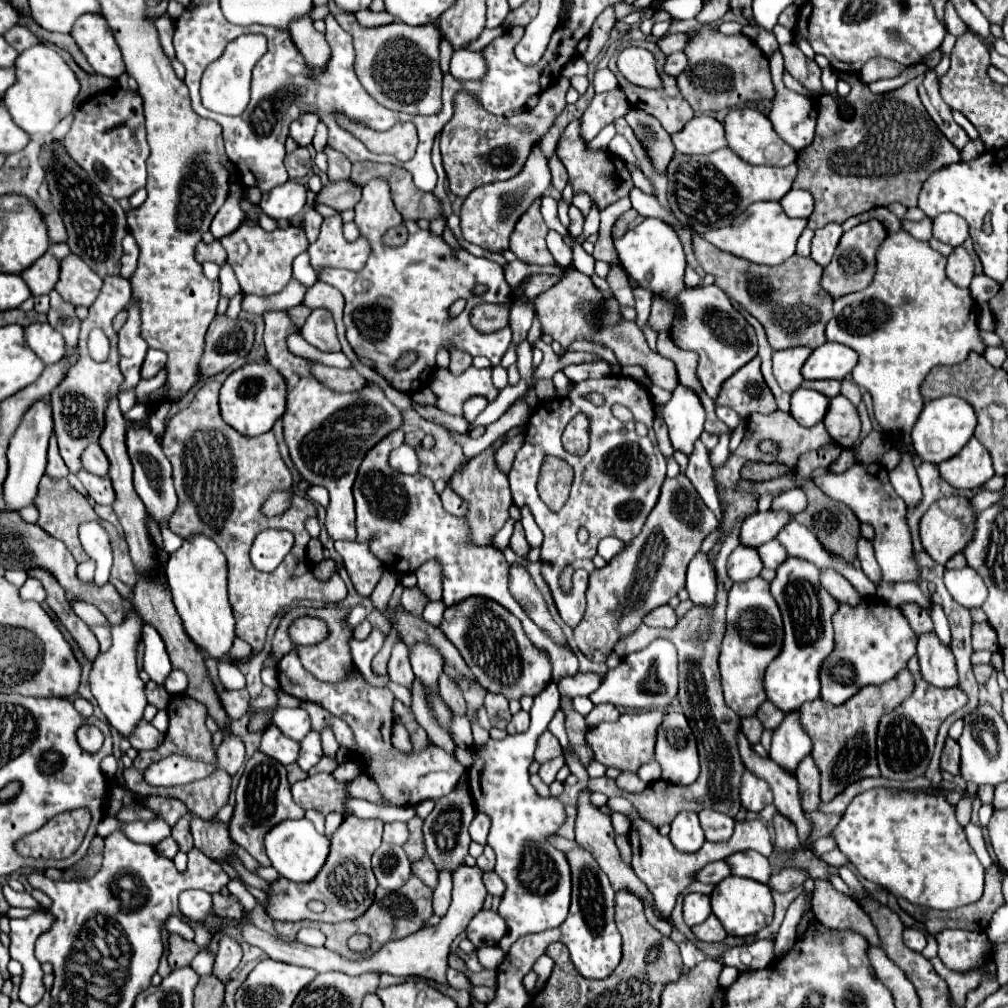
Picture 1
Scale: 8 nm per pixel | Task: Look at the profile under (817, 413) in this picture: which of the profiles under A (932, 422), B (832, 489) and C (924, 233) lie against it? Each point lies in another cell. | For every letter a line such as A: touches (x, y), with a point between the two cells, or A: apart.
A: apart
B: apart
C: apart

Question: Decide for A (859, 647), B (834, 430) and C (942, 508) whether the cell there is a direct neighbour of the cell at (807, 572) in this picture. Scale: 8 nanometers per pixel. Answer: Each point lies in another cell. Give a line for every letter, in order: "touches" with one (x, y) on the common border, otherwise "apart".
A: touches (830, 651)
B: apart
C: apart

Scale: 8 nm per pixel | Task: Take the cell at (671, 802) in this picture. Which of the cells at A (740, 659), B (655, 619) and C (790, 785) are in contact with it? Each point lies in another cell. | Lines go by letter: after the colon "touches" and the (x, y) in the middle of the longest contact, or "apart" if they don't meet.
A: touches (718, 662)
B: touches (658, 627)
C: touches (738, 749)

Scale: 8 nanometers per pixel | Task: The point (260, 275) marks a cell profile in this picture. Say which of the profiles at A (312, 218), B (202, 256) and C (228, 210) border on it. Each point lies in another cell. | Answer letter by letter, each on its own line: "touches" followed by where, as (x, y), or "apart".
A: touches (305, 233)
B: touches (223, 249)
C: touches (233, 230)

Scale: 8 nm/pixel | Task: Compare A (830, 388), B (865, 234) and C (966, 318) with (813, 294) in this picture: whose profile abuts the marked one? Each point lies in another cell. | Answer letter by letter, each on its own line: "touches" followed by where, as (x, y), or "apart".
A: apart
B: touches (822, 287)
C: touches (829, 320)

